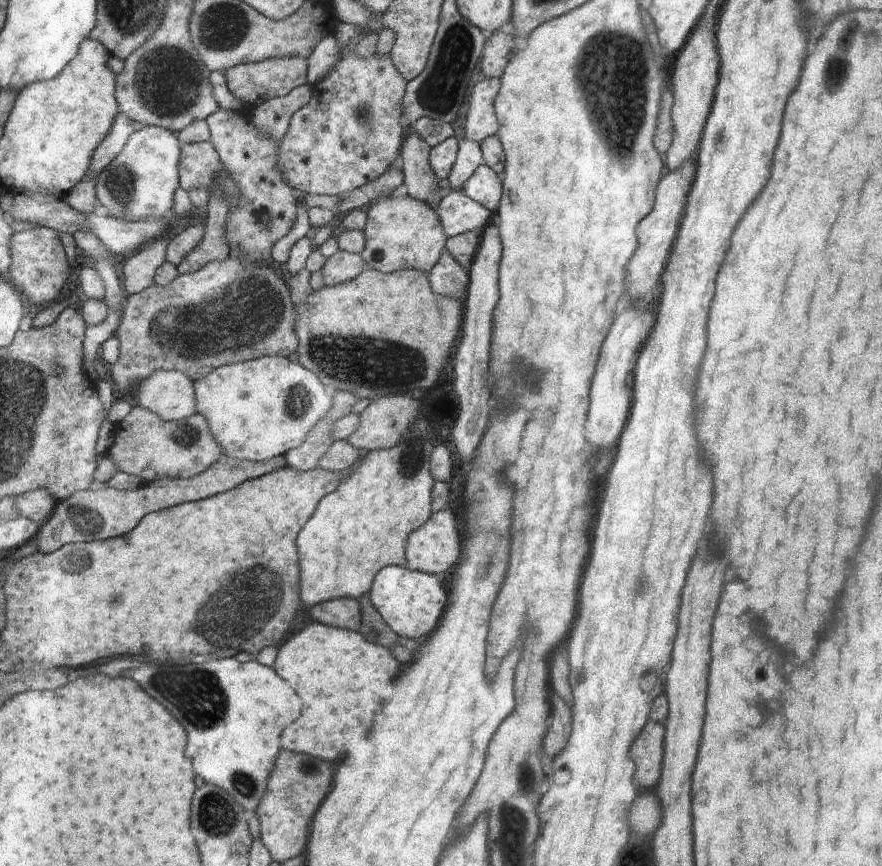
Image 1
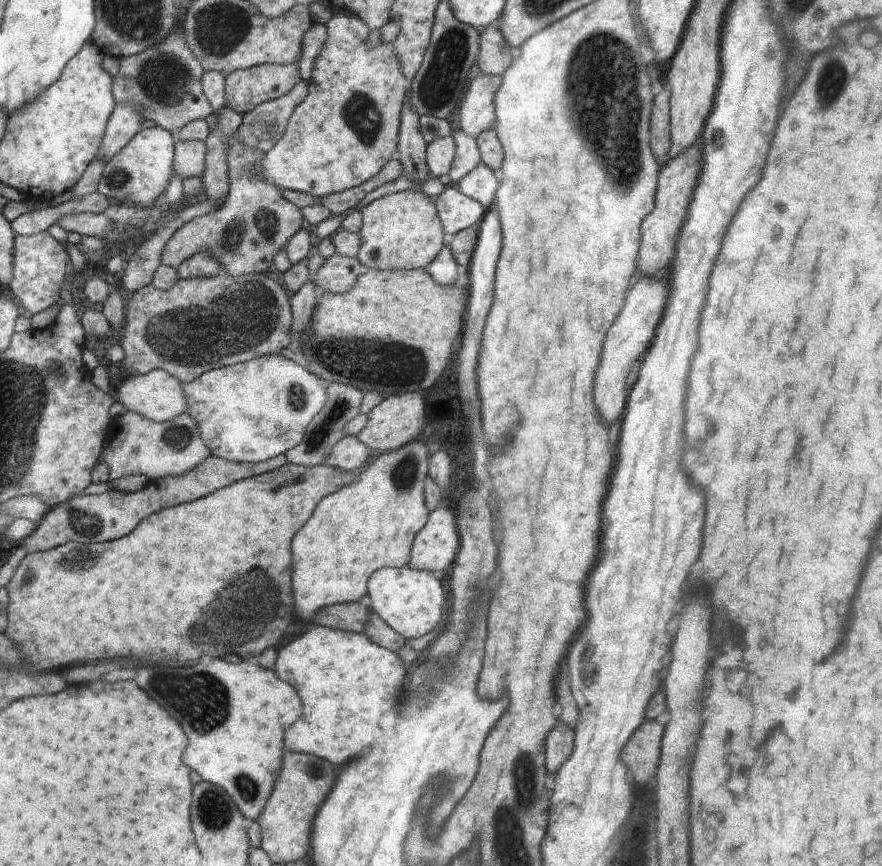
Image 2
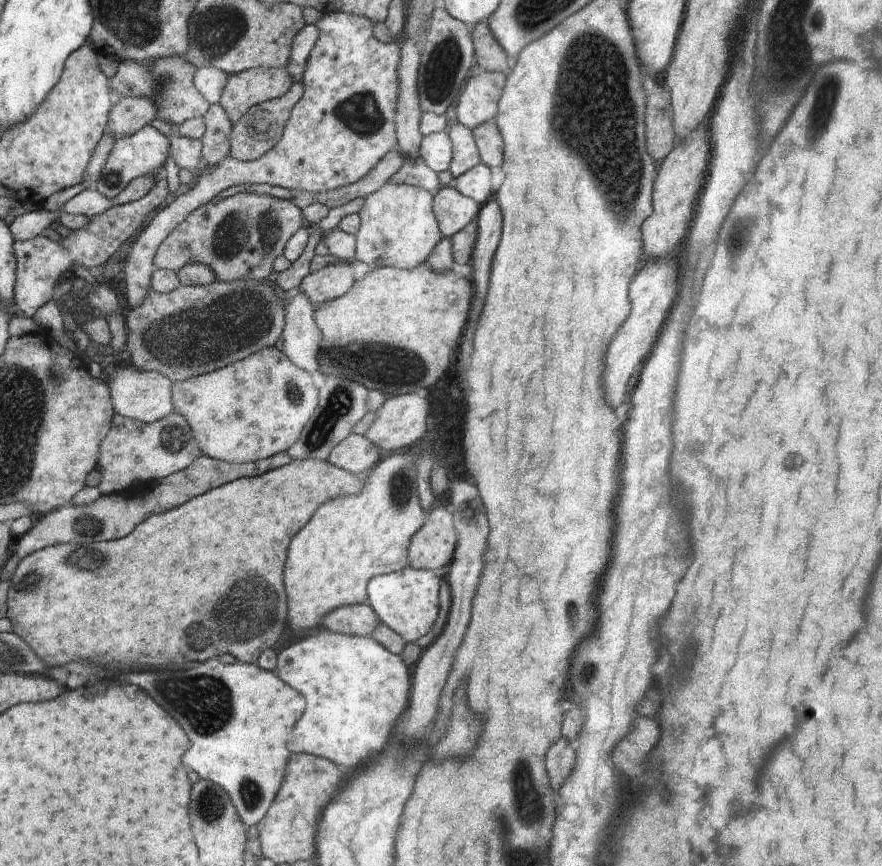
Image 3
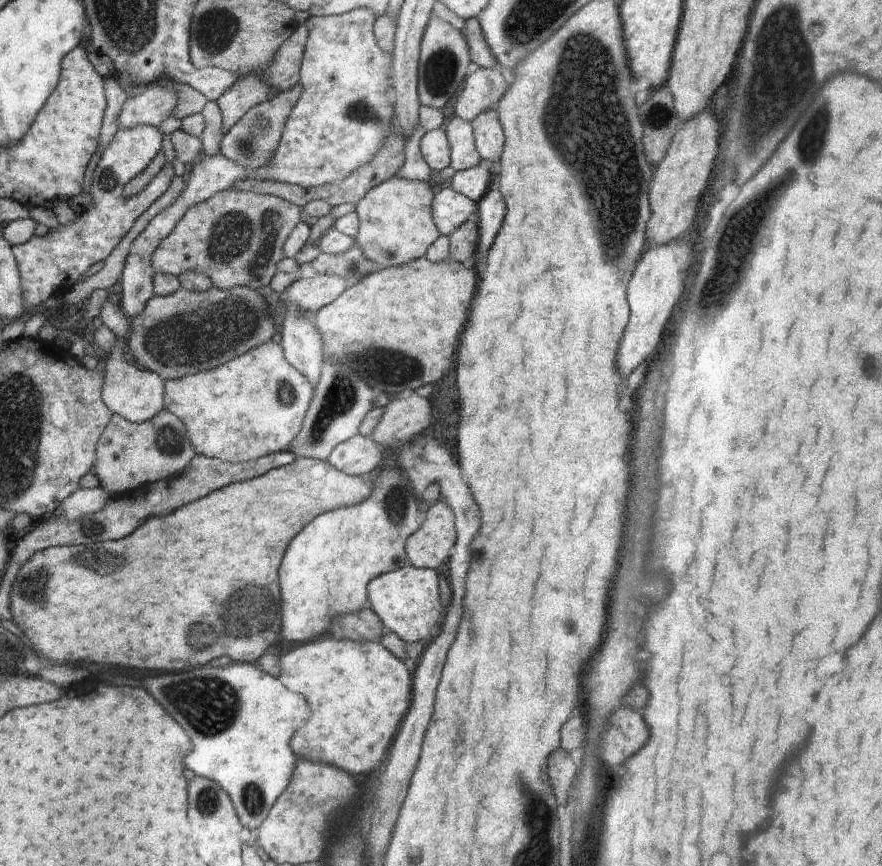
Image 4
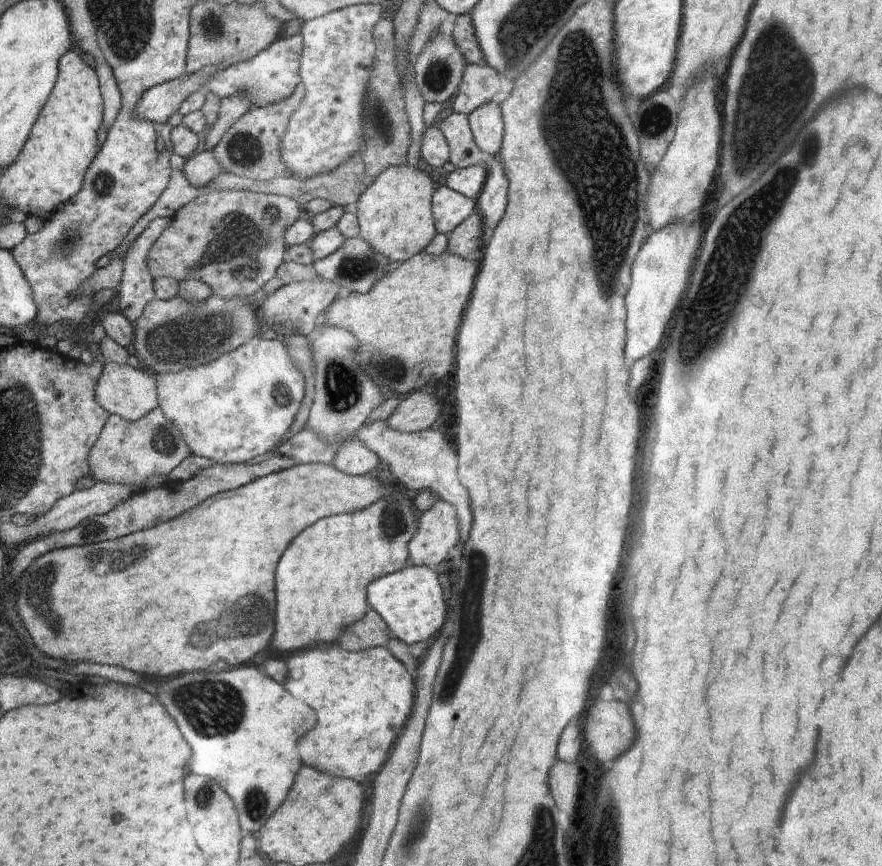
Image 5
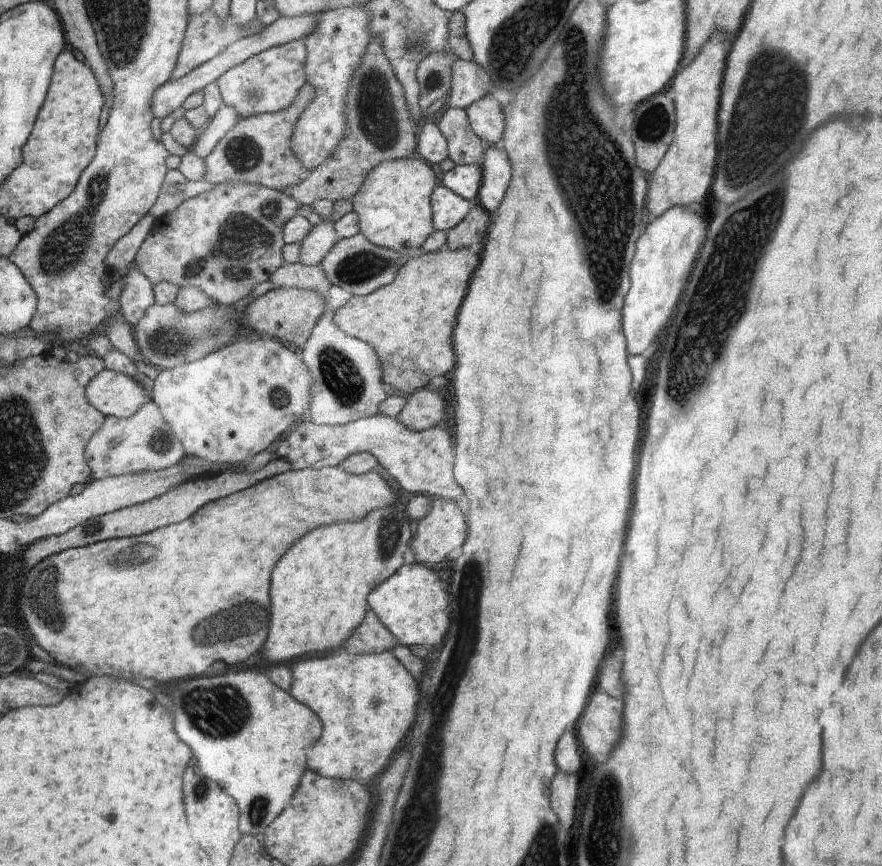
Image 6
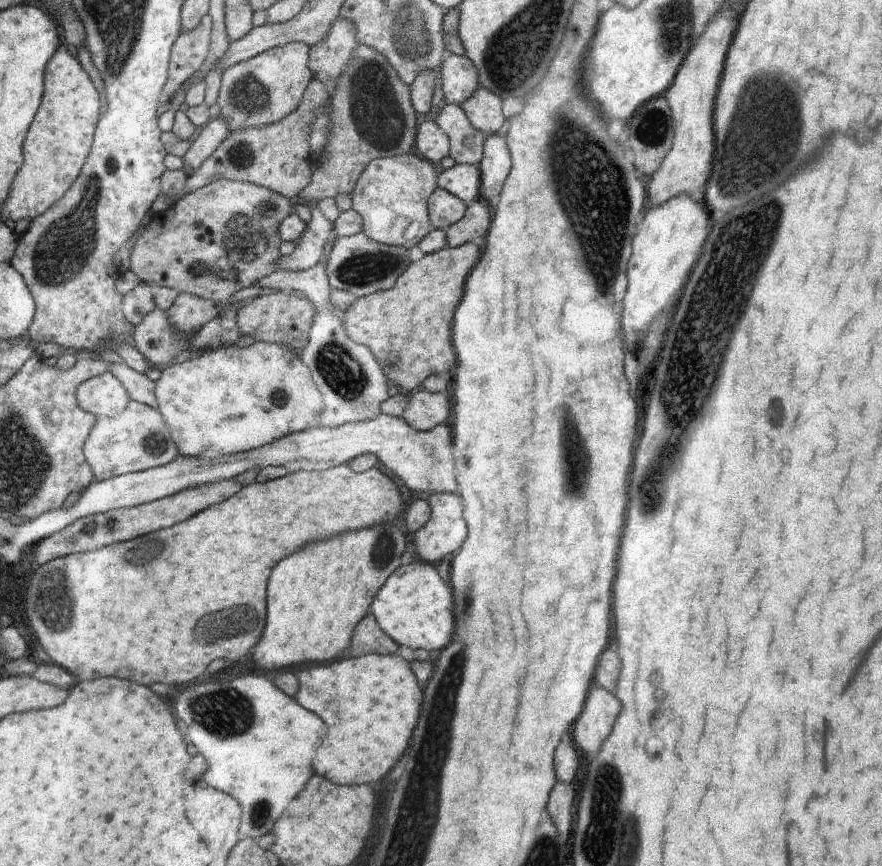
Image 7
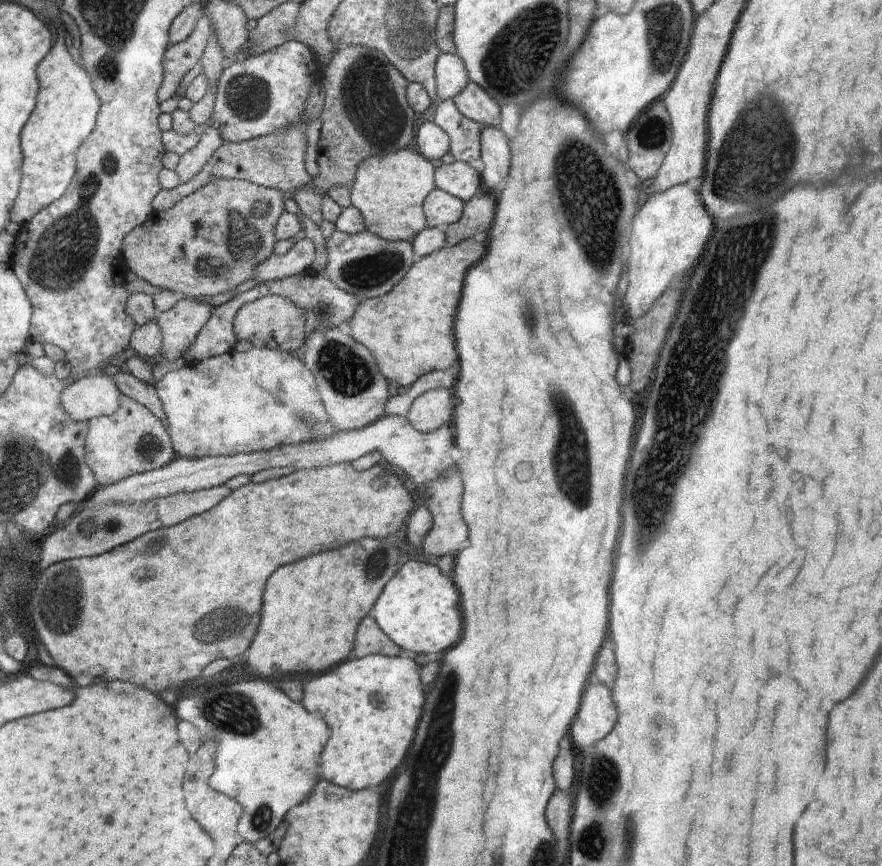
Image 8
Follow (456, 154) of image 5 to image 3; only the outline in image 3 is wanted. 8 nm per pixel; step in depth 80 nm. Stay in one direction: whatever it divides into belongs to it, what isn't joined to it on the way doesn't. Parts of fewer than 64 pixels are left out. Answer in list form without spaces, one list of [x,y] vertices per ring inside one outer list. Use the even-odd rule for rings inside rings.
[[[460,123],[454,124],[449,132],[449,139],[453,143],[453,158],[449,171],[454,178],[458,178],[480,163],[481,158],[472,128]]]

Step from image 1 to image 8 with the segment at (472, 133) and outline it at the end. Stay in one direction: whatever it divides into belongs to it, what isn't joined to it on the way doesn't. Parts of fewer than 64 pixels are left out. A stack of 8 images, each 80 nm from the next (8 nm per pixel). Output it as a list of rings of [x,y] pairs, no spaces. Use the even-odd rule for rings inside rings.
[[[442,53],[442,60],[438,60],[438,98],[454,100],[469,82],[468,68],[461,56]]]

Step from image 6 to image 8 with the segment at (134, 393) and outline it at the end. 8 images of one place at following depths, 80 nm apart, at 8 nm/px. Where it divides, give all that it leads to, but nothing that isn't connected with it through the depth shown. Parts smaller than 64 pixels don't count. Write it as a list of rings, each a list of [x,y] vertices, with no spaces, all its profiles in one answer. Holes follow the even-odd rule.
[[[106,374],[80,377],[62,392],[62,404],[75,421],[112,416],[120,408],[120,388]]]

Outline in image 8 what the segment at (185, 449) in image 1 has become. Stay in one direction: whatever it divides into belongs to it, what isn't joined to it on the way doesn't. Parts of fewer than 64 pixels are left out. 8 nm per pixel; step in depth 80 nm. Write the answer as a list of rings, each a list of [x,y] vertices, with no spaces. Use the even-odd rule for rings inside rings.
[[[120,394],[120,408],[114,415],[90,419],[88,426],[86,460],[96,473],[100,487],[113,485],[129,476],[162,468],[177,457],[164,422],[150,412],[146,405],[125,394]]]

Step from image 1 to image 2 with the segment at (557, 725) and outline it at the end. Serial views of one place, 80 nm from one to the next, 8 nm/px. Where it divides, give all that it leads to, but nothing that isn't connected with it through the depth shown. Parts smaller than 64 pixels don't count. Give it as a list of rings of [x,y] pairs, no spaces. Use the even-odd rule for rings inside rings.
[[[559,722],[557,727],[554,727],[552,731],[547,734],[546,737],[546,770],[551,772],[551,776],[553,777],[555,772],[561,768],[562,764],[564,764],[573,751],[575,739],[575,731],[571,730],[566,724],[563,722]]]

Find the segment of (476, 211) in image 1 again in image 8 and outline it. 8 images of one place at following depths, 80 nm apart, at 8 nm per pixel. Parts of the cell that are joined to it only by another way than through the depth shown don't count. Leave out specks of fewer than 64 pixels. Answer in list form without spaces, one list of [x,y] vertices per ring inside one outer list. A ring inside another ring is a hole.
[[[437,189],[429,194],[423,206],[427,226],[445,229],[461,218],[465,203],[449,192]]]

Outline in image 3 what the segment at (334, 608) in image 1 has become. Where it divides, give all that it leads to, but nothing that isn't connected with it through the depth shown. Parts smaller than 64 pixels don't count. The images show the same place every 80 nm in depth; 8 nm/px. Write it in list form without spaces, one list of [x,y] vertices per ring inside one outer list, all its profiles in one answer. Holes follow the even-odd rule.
[[[350,605],[340,607],[338,612],[328,614],[323,619],[322,627],[330,632],[343,635],[370,637],[378,627],[379,618],[370,605]]]

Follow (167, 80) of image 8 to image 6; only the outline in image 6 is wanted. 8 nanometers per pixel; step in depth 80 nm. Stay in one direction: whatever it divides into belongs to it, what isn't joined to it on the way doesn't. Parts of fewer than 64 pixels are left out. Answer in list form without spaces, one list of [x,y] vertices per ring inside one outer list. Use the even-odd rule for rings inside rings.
[[[212,10],[203,12],[201,15],[189,16],[188,28],[185,32],[180,56],[178,56],[178,64],[174,68],[170,81],[178,80],[196,67],[200,67],[201,64],[208,63],[209,60],[214,59],[215,56],[226,50],[230,44],[237,42],[238,39],[244,39],[245,36],[254,35],[258,31],[265,30],[265,25],[259,22],[257,16],[254,16],[254,18],[249,25],[238,25],[236,21],[231,19],[231,13],[228,14],[224,24],[213,14]]]

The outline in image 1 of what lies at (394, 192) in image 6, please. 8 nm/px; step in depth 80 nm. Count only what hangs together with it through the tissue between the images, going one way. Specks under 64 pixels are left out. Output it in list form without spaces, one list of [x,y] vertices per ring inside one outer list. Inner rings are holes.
[[[408,194],[382,197],[372,206],[366,208],[367,221],[363,230],[366,242],[360,256],[370,269],[378,272],[391,273],[402,269],[418,269],[428,274],[448,246],[448,236],[440,216],[428,206],[426,201],[416,200]]]

